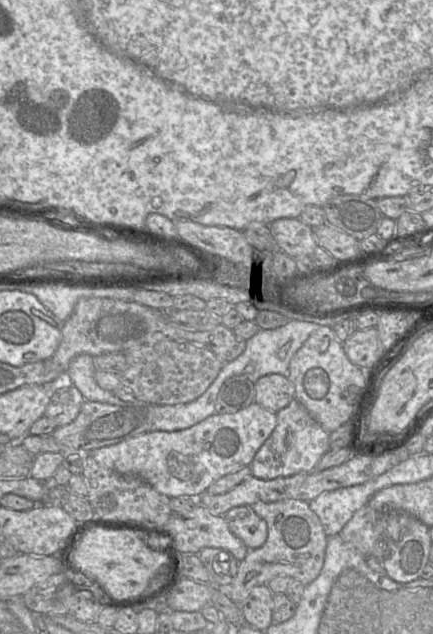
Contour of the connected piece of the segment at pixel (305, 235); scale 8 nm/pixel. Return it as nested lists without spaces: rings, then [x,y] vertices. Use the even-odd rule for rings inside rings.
[[[298,218],[276,219],[269,226],[277,249],[292,258],[311,256],[317,247],[313,228]]]

